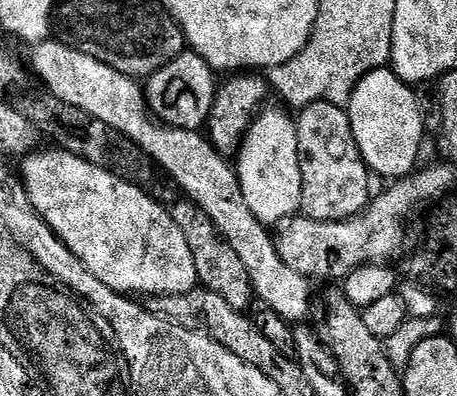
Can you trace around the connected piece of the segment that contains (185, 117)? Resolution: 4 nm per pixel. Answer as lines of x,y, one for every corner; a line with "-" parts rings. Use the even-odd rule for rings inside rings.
184,52
171,62
165,63
146,79
145,95
147,109
159,122
177,129
196,130
208,119
211,102
217,89
216,71
193,52

